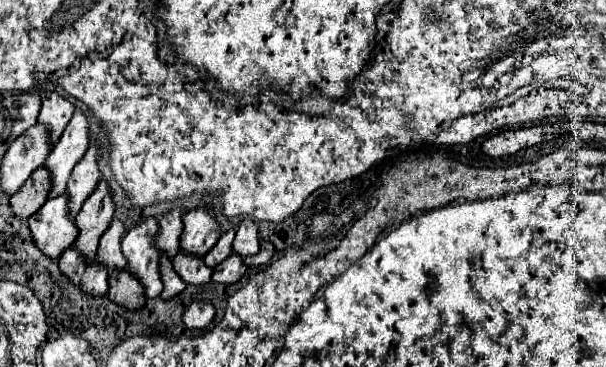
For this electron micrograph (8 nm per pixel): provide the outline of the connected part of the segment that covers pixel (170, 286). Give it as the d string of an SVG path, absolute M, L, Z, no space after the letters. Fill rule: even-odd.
M166 256L160 258L160 278L164 282L164 290L162 290L164 300L178 296L186 288L186 284L182 282L182 278L176 274L176 270L172 266L172 260L166 258Z

